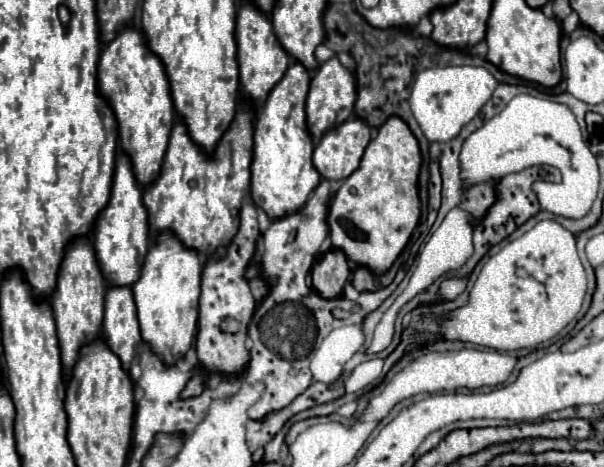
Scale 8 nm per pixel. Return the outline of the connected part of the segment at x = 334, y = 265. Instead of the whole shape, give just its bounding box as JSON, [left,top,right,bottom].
[312,250,348,298]

